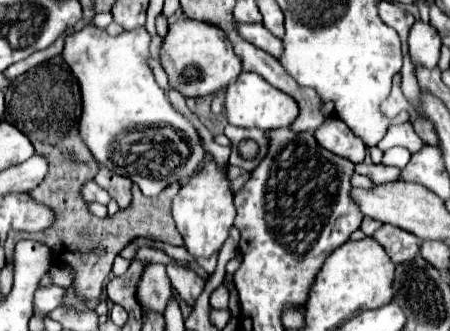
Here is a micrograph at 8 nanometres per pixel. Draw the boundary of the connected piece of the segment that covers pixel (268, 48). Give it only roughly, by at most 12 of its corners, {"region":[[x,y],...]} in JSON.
{"region":[[262,23],[240,25],[240,35],[258,49],[282,55],[282,39]]}

